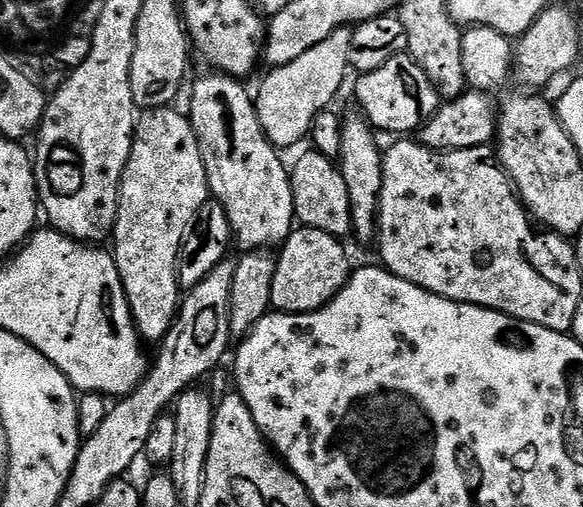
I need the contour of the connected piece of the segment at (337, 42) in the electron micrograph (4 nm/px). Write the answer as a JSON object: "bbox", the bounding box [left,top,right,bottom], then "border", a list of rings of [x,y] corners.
{"bbox":[254,27,351,149],"border":[[[351,27],[334,30],[326,42],[310,46],[306,54],[294,58],[294,62],[286,62],[286,66],[271,69],[267,73],[269,76],[261,82],[260,93],[256,92],[254,96],[255,106],[265,137],[277,149],[292,148],[303,136],[305,139],[311,133],[314,118],[333,107],[332,103],[350,73],[351,37]]]}

